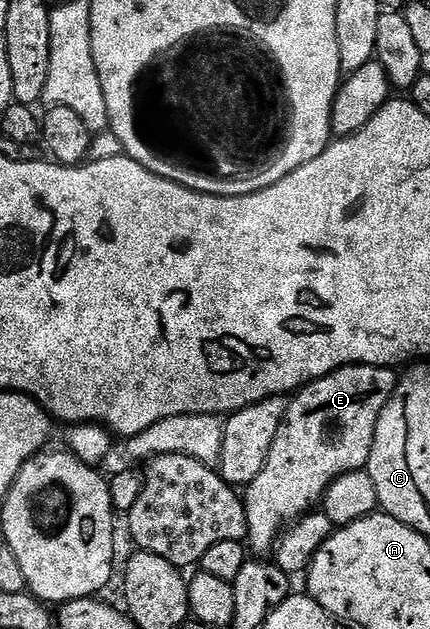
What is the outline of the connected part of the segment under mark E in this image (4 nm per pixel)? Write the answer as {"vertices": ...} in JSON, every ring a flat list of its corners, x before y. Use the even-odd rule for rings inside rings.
{"vertices":[[372,365,341,367,338,371,328,373,328,377,312,381,287,402,284,421,276,433,276,441,272,441,268,461,264,469,260,469,260,477,256,477,256,481,252,481,244,491,244,502,248,513,248,533,245,542,253,554,254,551,258,554,255,556,269,556,282,532,291,523,295,523,304,515,309,515,321,504,332,481,336,481,344,473,361,471,365,468,372,453,372,441,376,425,380,421,380,413,384,405,388,405,399,378,399,372,393,367]]}

